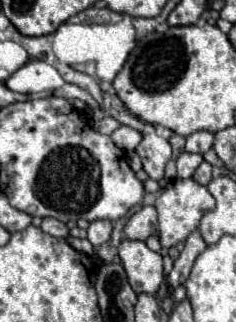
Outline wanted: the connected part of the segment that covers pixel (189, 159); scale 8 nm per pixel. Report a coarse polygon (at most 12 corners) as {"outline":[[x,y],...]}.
{"outline":[[181,153],[177,179],[189,179],[203,155]]}

